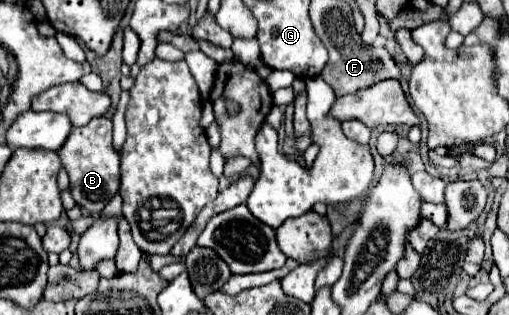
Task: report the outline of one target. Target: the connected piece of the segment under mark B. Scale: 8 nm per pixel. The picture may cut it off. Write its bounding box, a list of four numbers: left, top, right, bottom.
[59,117,121,213]

